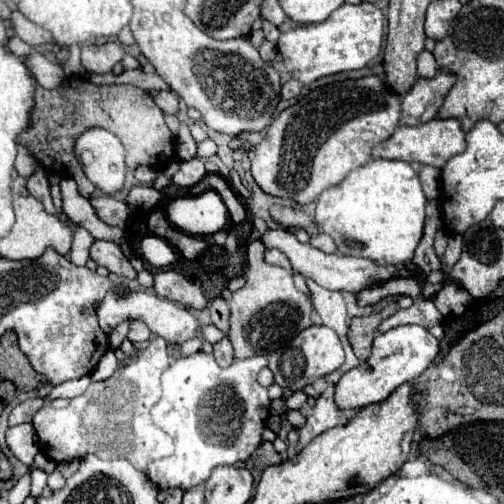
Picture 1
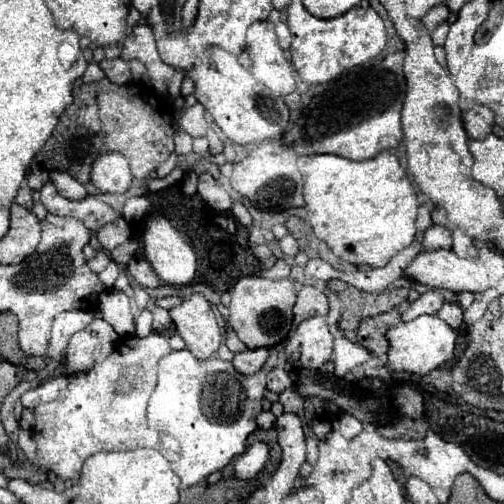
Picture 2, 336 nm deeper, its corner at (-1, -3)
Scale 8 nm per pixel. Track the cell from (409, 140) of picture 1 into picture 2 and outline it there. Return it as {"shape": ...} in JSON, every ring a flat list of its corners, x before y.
{"shape":[[470,104,466,110,462,110,462,126,468,140,482,140,492,128,492,110]]}

